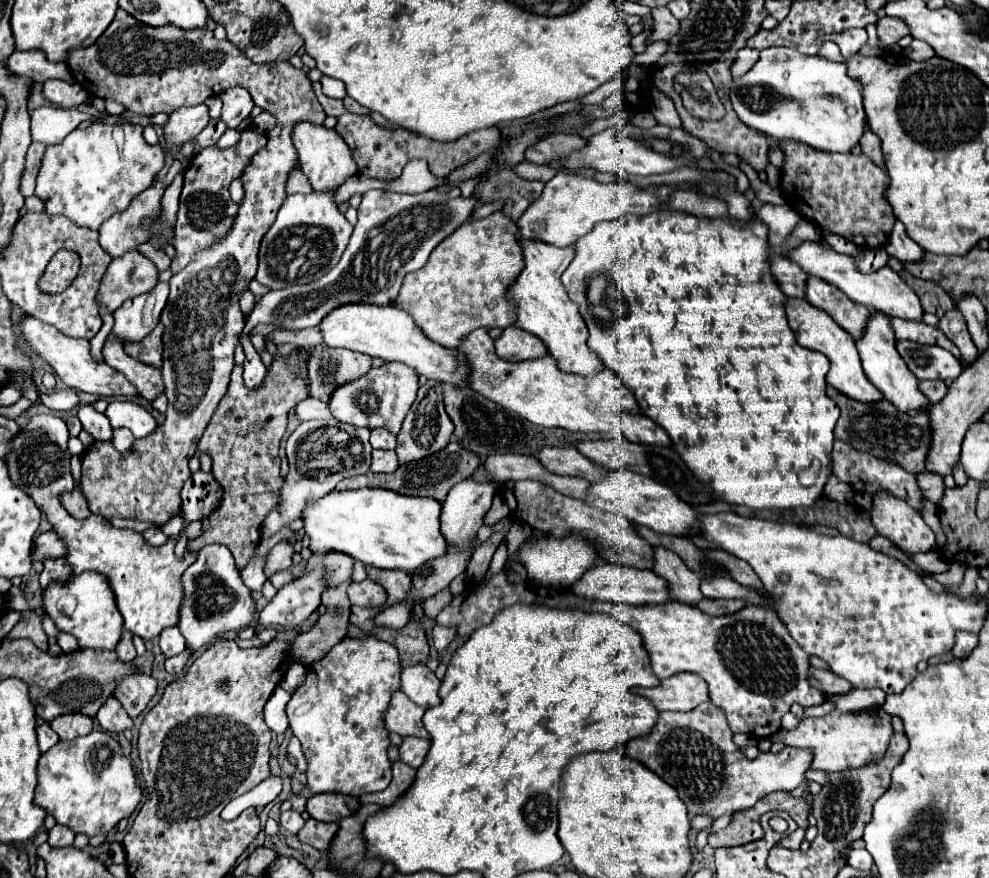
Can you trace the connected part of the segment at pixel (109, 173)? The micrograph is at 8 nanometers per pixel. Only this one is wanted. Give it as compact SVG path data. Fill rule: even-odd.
M94 121L88 129L74 129L62 143L46 147L36 181L36 195L44 201L46 213L50 217L64 215L80 227L98 229L102 221L106 221L114 213L124 211L138 193L148 189L162 167L164 167L164 151L158 145L150 147L144 141L142 125L134 125L134 123L104 125L100 121Z

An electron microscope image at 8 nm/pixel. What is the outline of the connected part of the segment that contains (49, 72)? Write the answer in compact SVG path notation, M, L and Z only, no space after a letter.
M30 49L28 53L14 51L8 59L8 67L12 73L28 75L40 83L44 83L48 79L62 79L62 81L74 83L74 77L72 77L68 65L66 63L52 65L52 61L48 61L44 57L44 53L40 53L40 49Z

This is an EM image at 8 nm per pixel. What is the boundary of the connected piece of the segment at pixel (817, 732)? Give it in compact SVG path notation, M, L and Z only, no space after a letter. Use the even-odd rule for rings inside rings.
M880 709L860 711L860 713L832 711L820 719L804 719L794 731L780 729L770 739L772 739L772 743L808 747L814 751L812 769L820 769L824 773L838 773L844 769L858 769L870 761L882 759L892 733L894 733L894 729L890 725L890 715L882 713Z

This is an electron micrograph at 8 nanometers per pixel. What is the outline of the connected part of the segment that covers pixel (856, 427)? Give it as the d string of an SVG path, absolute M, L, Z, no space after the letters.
M832 387L826 389L826 395L830 399L834 399L836 405L840 407L840 419L834 429L836 439L848 441L856 451L866 451L878 459L892 461L892 463L908 469L908 473L912 473L912 475L918 475L924 471L926 453L930 447L930 439L932 439L928 415L924 411L920 411L916 415L906 415L906 413L896 411L896 407L892 403L888 403L886 399L866 405L866 403L844 397L840 391L836 391Z

